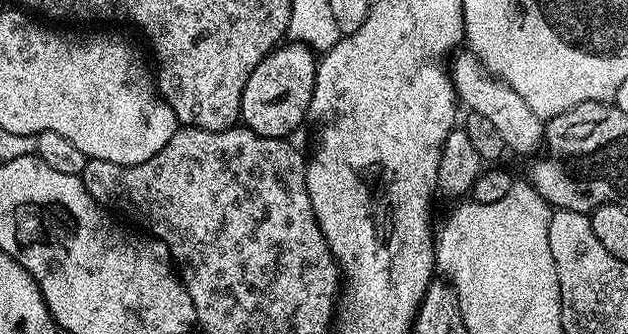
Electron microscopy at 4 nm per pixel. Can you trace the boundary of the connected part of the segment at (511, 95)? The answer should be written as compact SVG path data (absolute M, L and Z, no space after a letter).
M458 50L452 56L451 62L453 62L453 67L451 63L453 91L457 94L460 106L466 112L487 117L487 121L495 125L499 137L503 137L505 146L510 152L532 156L542 146L545 135L545 123L541 116L536 115L531 105L527 105L527 101L523 101L523 97L519 97L519 93L515 93L502 79L490 75L472 51Z

